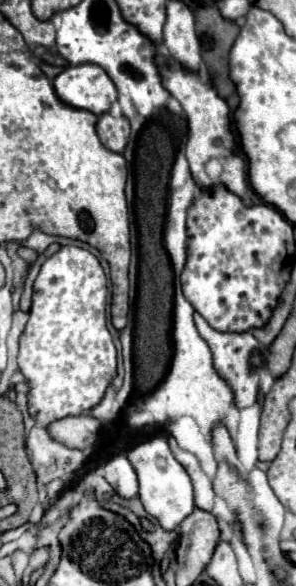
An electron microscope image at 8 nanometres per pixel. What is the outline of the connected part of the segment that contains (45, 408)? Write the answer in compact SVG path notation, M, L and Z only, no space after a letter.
M61 247L41 267L31 297L31 315L19 339L19 369L29 383L29 413L39 423L53 423L69 415L87 413L115 377L117 351L107 331L107 279L95 255L79 247Z

